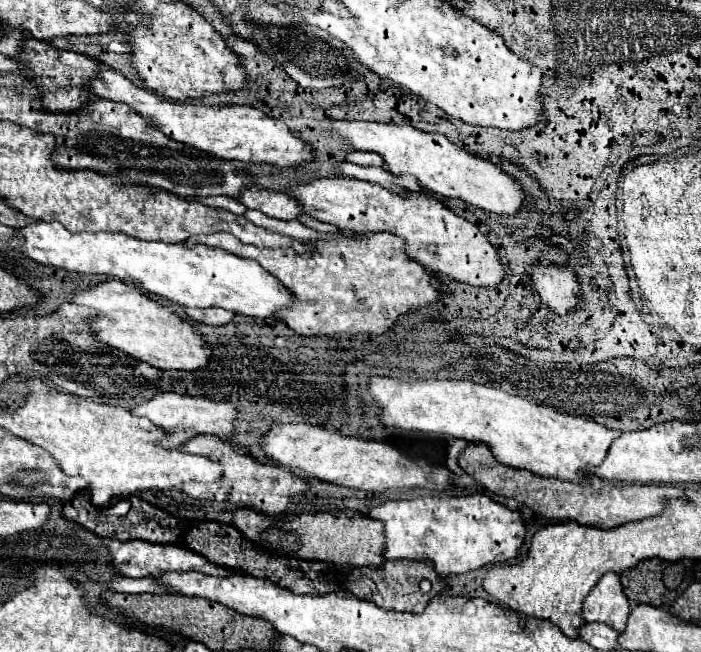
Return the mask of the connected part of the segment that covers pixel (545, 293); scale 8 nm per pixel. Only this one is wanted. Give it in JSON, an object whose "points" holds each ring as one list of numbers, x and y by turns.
{"points":[[532,268,530,288,538,290,540,298,556,312,566,314,574,310,578,304,580,286,576,282,576,274,568,268]]}

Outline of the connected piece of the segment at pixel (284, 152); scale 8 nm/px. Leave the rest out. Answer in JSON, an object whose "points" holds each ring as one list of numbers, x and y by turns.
{"points":[[100,66,98,76,90,82,88,90,100,98,124,102,134,108,144,120,150,120,160,132,176,142,198,148,218,158,232,158,242,162,264,162,276,168,296,168,312,160,312,146,304,144,288,126,258,108,230,104,230,106,208,106,202,102,180,102,162,98,146,88,134,86,128,78,114,72,110,66]]}

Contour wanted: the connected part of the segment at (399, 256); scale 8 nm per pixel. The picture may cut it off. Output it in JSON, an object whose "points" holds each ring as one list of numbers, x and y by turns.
{"points":[[352,234,330,240,316,240,310,246,314,252,296,254,294,248,254,248,244,246,234,236,200,236,188,238,182,246,204,244,210,248,228,250,240,258,256,260,272,272,292,294,292,304,278,310,274,318,282,320,290,330,304,336,334,336,374,332,382,334,400,314,418,310,438,298,438,286,432,272,410,260,404,252,404,242,394,234]]}

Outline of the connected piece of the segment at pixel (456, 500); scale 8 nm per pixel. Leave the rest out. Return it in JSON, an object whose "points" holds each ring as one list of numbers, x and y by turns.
{"points":[[484,494,472,496,426,496,414,500,388,500,368,510,368,516,384,524,386,560,432,560,440,576,472,572,484,564,496,564,516,558,524,542,524,520,520,512,494,502]]}

